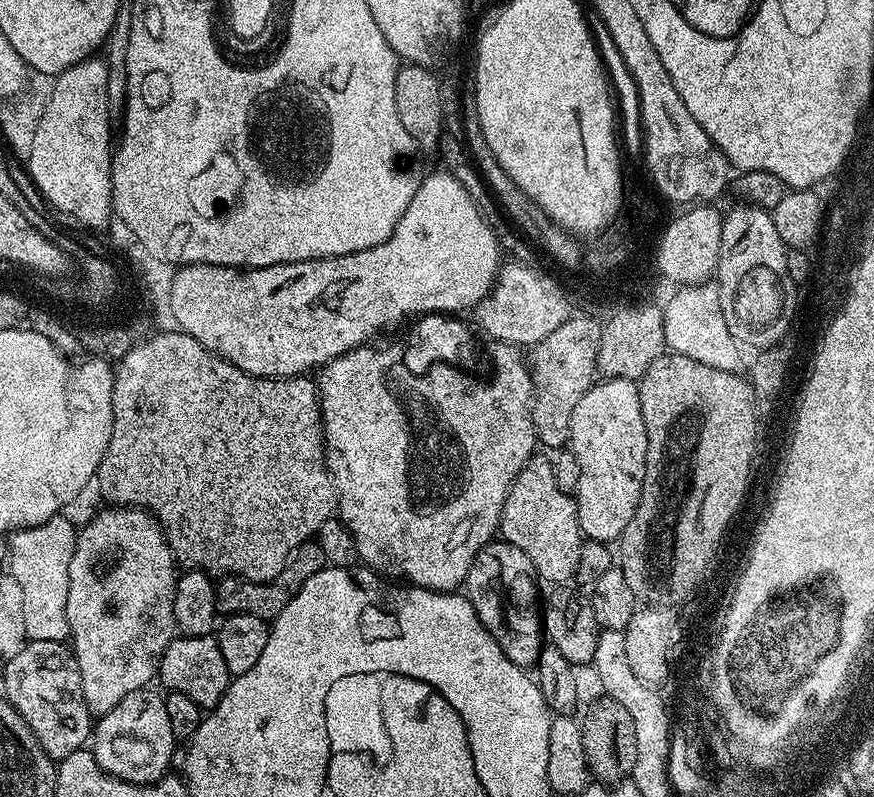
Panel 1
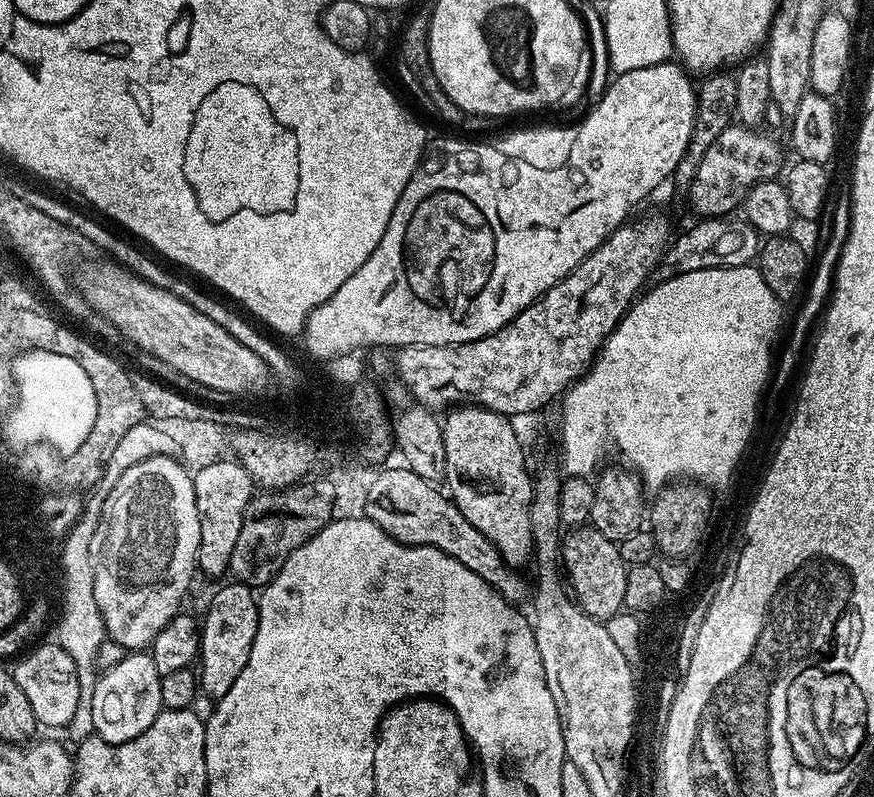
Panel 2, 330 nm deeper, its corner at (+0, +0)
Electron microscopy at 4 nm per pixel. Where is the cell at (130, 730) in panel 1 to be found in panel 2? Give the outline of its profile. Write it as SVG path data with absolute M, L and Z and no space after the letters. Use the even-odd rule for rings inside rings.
M132 650L121 656L124 657L117 664L110 665L92 688L91 731L111 744L138 738L138 734L150 727L164 708L161 675L151 655L144 650Z

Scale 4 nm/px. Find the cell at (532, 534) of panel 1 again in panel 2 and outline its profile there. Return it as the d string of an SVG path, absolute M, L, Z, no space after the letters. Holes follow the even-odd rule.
M591 526L573 527L562 540L562 568L566 573L571 595L586 615L607 622L624 608L628 568L617 541L606 538Z

